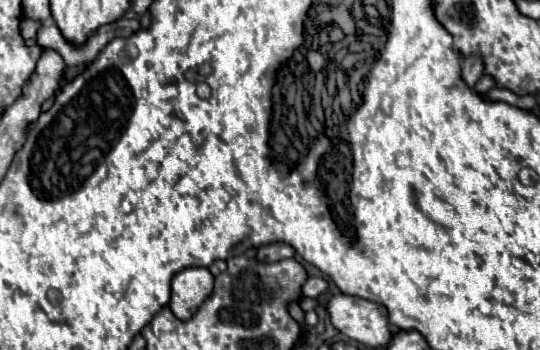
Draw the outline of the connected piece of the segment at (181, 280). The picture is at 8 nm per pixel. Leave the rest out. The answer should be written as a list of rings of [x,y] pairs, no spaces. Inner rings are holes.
[[[189,267],[179,271],[171,281],[169,307],[179,319],[189,319],[197,307],[209,297],[213,275],[205,267]]]

